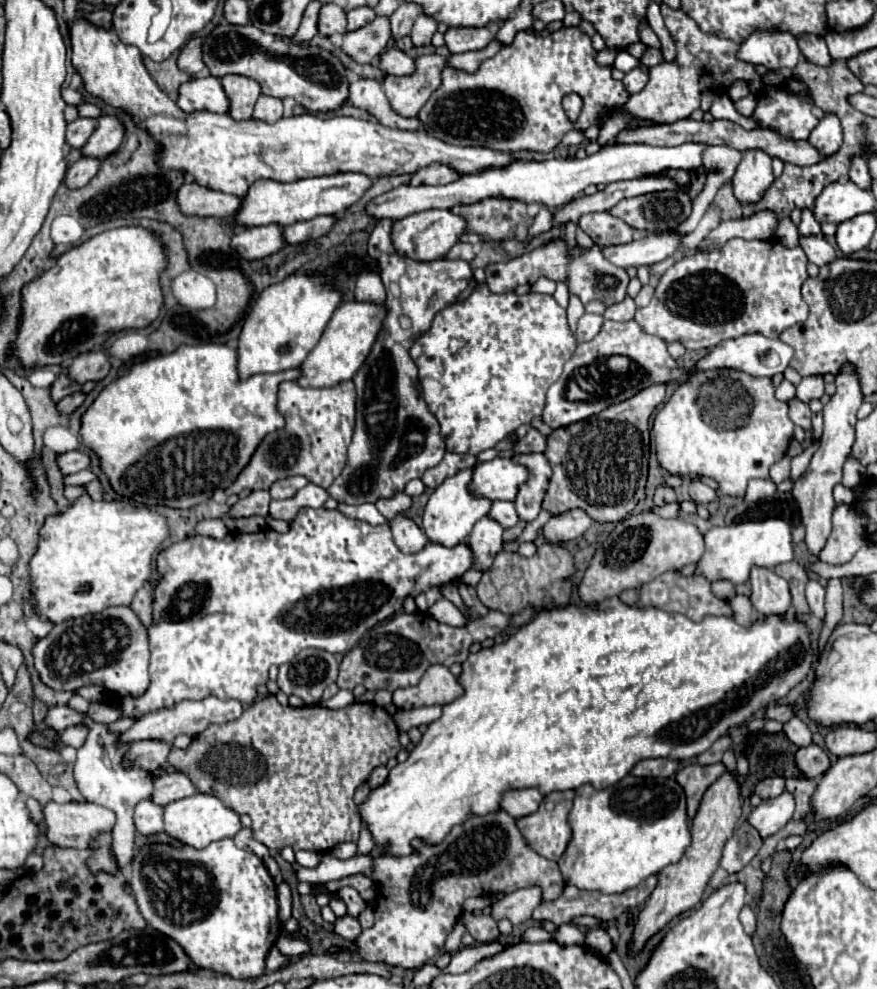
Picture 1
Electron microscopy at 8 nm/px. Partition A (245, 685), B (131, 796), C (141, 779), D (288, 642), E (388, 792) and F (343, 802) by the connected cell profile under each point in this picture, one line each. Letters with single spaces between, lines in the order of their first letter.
A D
B C
E
F

